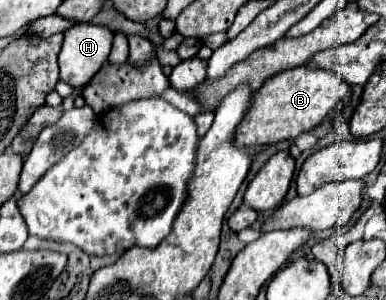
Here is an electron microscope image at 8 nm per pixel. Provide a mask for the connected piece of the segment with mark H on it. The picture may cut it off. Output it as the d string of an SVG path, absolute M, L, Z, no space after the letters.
M77 23L65 33L65 41L59 53L61 81L83 87L109 59L113 33L99 25Z

